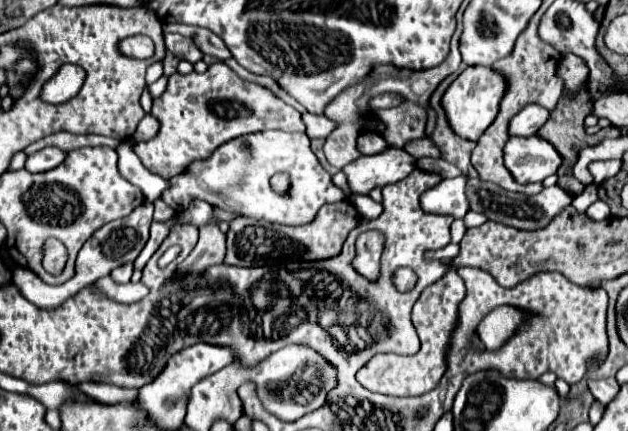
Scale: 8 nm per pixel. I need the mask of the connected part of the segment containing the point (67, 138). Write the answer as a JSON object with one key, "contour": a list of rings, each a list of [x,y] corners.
{"contour":[[[57,132],[57,134],[45,136],[37,142],[33,142],[31,146],[27,146],[25,154],[33,154],[47,146],[55,146],[55,148],[61,148],[63,152],[71,152],[71,150],[77,150],[83,146],[111,146],[111,148],[115,148],[117,144],[119,144],[119,140],[107,138],[107,136],[75,136],[69,132]]]}

